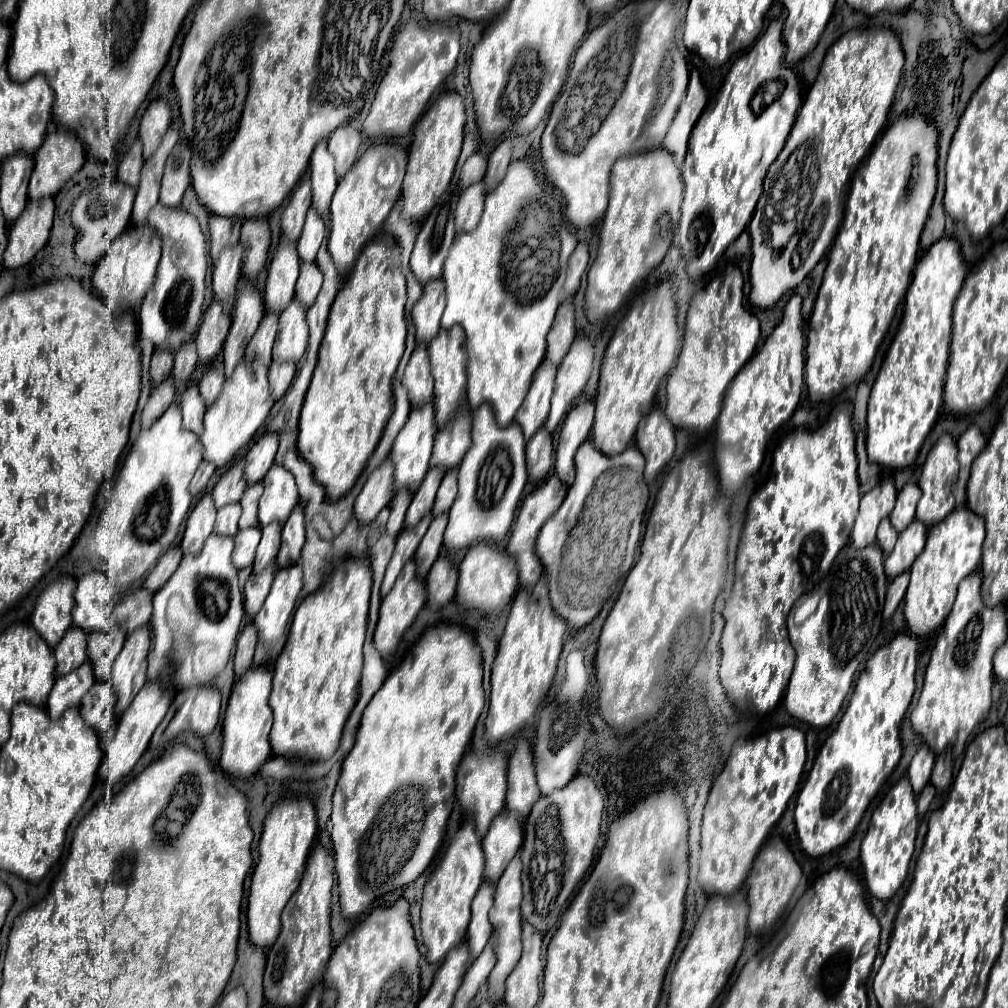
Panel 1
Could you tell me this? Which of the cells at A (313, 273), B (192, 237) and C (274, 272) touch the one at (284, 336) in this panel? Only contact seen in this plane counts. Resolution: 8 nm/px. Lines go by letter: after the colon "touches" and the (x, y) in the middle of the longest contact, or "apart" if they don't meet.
A: touches (300, 304)
B: apart
C: touches (285, 307)

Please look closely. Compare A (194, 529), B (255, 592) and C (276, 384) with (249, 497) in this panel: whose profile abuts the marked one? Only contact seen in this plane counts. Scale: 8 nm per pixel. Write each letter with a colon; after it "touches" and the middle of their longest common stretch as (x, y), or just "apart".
A: apart
B: apart
C: apart

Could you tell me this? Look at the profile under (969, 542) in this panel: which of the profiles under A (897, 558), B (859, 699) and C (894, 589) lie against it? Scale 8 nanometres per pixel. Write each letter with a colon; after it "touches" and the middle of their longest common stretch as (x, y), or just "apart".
A: touches (921, 551)
B: touches (913, 635)
C: touches (907, 585)

